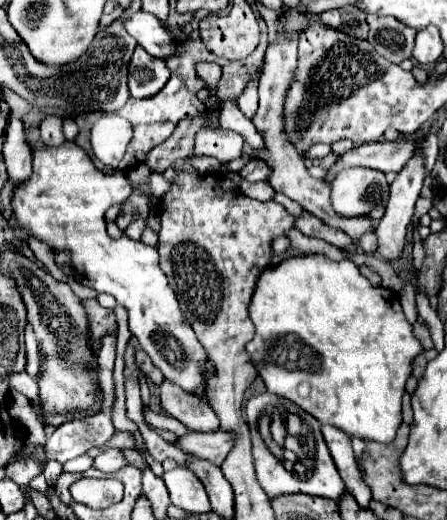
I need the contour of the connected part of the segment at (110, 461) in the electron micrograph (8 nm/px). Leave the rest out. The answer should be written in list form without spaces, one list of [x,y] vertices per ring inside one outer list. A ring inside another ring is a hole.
[[[107,449],[107,451],[101,451],[97,457],[95,457],[95,463],[93,467],[105,471],[105,473],[113,473],[113,471],[119,471],[123,467],[127,467],[129,463],[125,461],[123,457],[123,451],[119,449]]]

